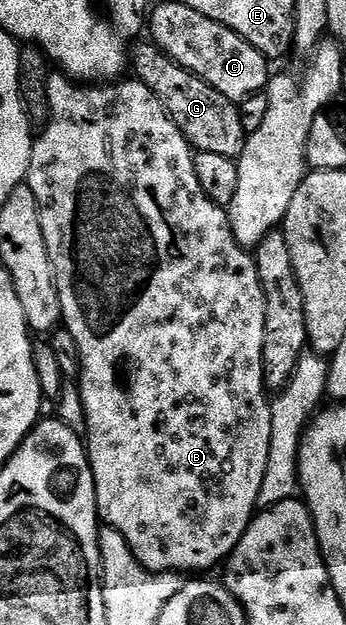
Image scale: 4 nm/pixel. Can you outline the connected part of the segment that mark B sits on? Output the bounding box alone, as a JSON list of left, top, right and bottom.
[25,74,272,574]

